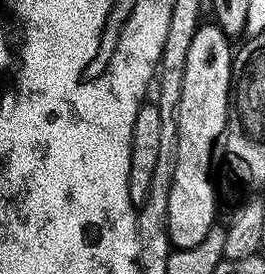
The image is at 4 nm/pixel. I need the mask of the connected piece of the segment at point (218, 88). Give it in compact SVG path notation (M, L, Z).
M202 23L190 41L185 42L184 54L188 63L184 63L184 83L178 100L178 146L172 171L172 187L168 191L168 219L166 230L171 246L175 250L192 248L199 243L210 228L216 224L214 212L218 201L214 198L214 185L210 182L210 160L214 157L214 144L219 144L226 131L226 117L230 114L230 72L234 66L231 38L215 23Z

